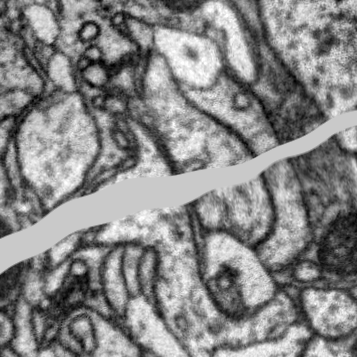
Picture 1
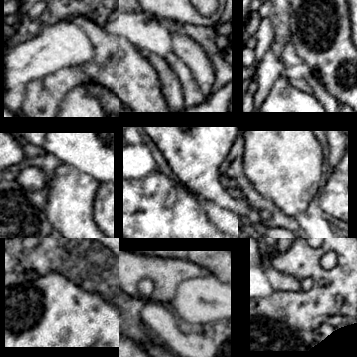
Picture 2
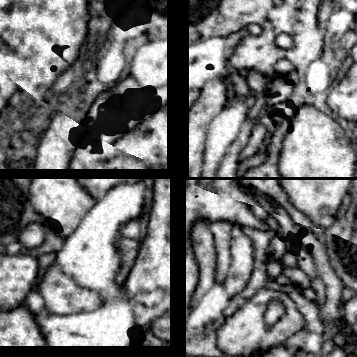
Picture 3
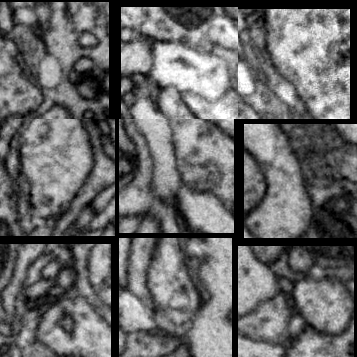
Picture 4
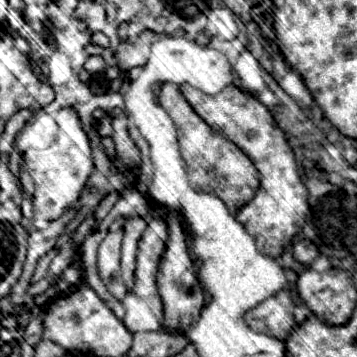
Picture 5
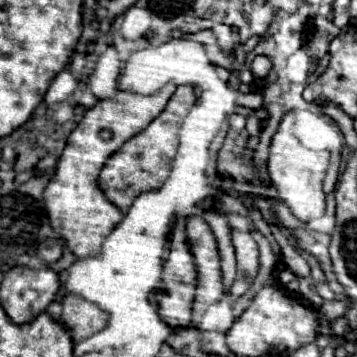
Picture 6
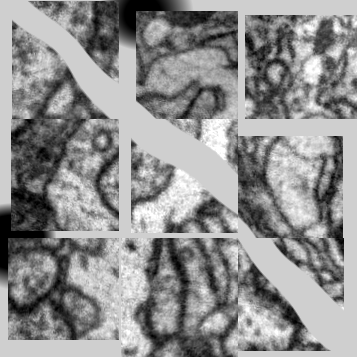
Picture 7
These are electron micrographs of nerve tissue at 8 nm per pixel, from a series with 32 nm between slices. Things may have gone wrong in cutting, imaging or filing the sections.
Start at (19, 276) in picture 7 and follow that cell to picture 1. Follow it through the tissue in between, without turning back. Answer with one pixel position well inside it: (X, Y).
(333, 313)

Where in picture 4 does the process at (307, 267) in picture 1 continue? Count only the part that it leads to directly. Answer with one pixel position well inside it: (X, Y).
(301, 260)

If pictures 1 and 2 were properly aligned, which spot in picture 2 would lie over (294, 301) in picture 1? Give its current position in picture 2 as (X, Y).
(26, 141)

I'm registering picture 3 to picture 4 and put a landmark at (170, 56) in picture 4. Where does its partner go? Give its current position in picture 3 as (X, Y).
(211, 52)

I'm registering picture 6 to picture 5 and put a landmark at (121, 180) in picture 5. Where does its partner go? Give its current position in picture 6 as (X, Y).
(235, 180)

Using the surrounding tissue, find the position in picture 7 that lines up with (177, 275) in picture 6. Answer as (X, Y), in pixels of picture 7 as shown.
(165, 288)

